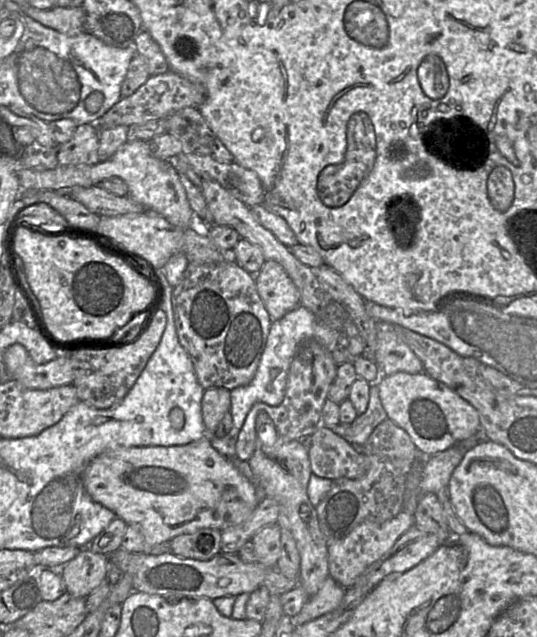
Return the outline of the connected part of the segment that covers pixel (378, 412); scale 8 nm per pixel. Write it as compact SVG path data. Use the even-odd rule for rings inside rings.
M370 383L369 391L368 406L363 414L358 415L350 424L338 423L331 428L351 445L363 446L373 430L387 419L387 413L380 400L378 385Z

